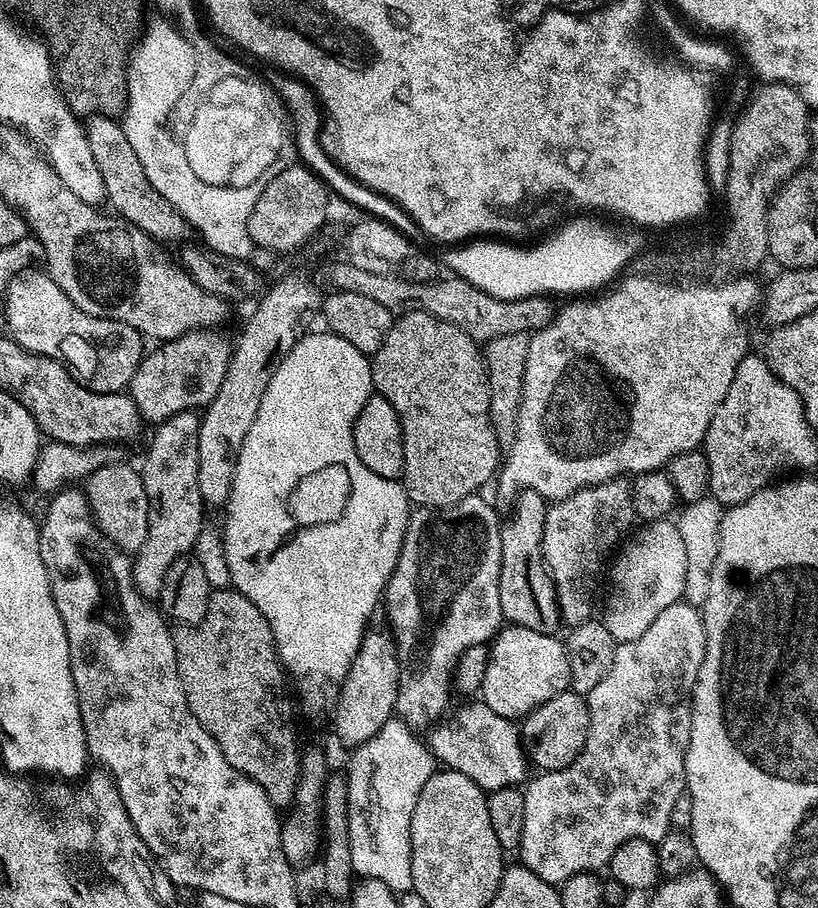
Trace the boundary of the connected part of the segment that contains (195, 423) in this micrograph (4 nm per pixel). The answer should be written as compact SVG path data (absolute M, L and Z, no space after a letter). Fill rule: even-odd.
M195 411L174 414L174 418L155 425L144 468L140 472L148 499L146 542L131 557L136 588L147 600L155 601L162 590L166 570L180 556L195 549L198 534L206 526L206 505L198 490L198 430L200 416Z

